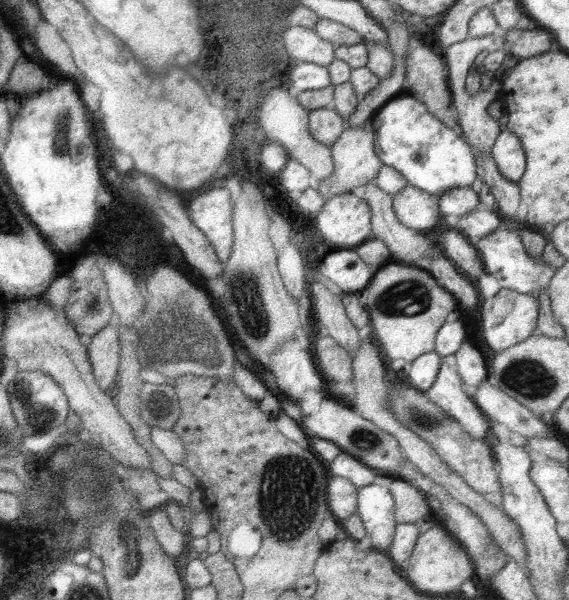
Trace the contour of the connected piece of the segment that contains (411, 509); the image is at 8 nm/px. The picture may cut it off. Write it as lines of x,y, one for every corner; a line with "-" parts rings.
393,477
393,483
389,487
389,493
395,499
395,523
413,523
417,519
429,517
429,503
421,489
407,483
401,477

